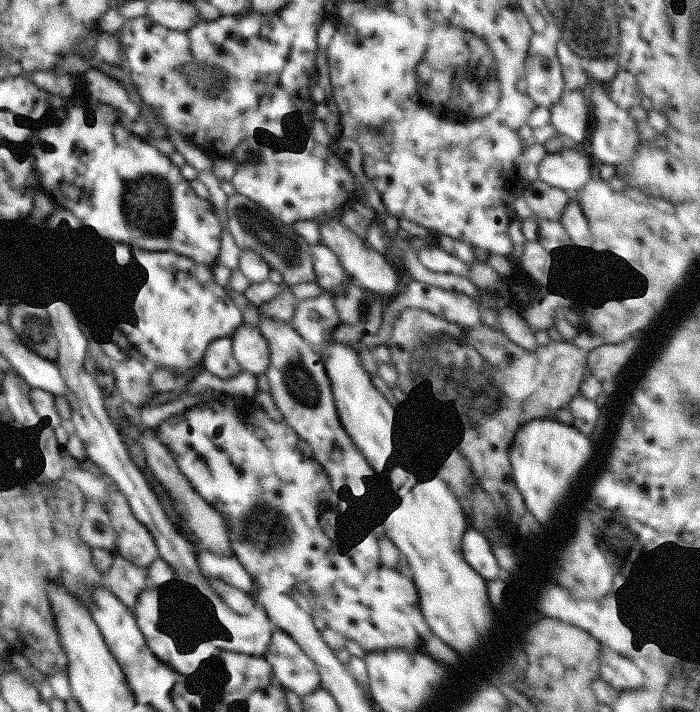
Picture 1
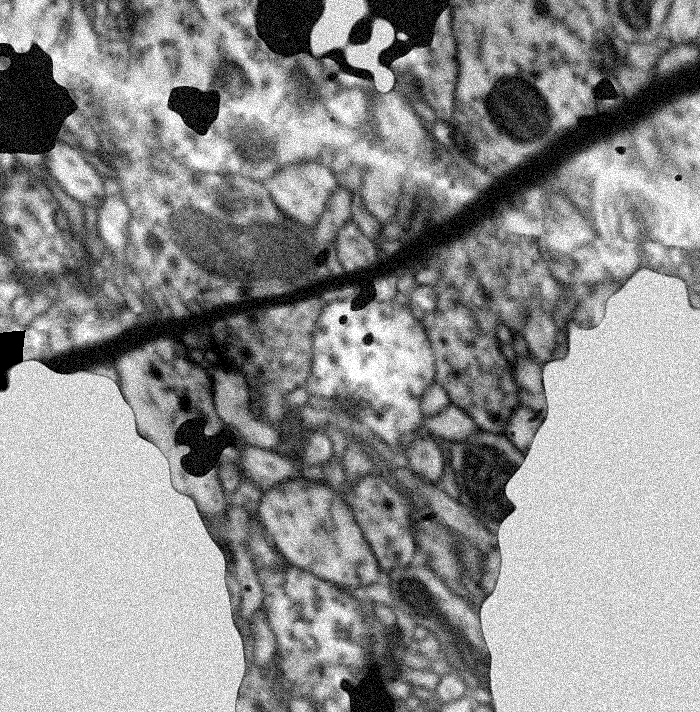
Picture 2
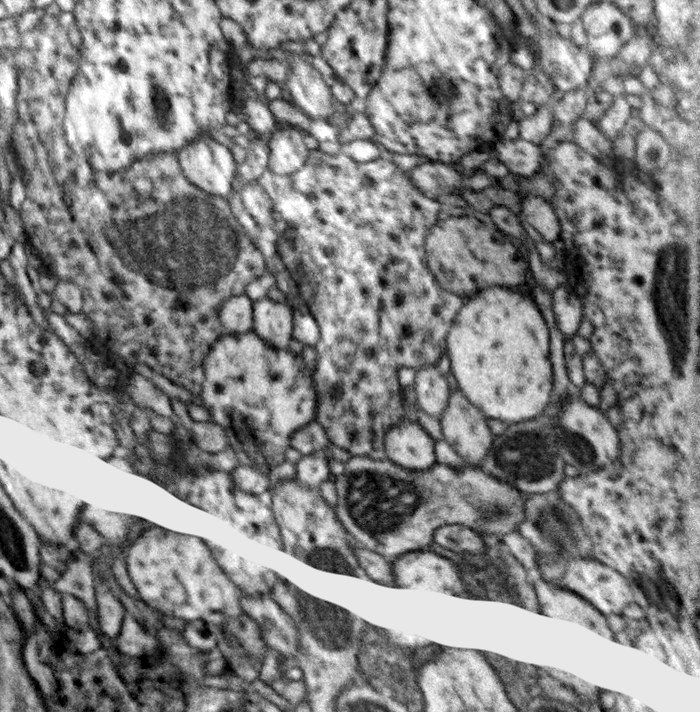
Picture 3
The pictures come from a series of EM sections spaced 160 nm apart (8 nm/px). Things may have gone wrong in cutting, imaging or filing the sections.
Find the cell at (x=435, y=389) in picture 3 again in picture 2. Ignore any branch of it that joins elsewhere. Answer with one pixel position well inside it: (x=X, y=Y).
(x=540, y=333)

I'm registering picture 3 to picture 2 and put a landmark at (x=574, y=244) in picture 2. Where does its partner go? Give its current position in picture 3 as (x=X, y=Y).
(x=466, y=262)

